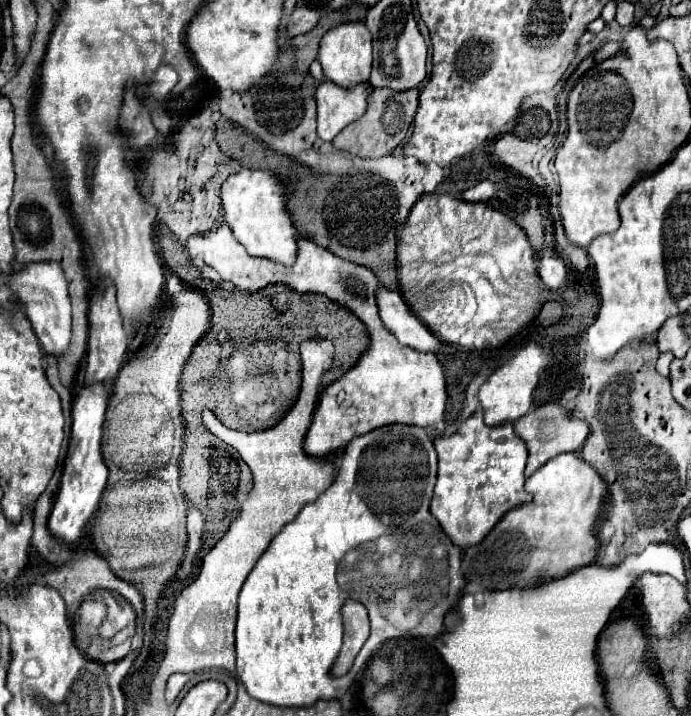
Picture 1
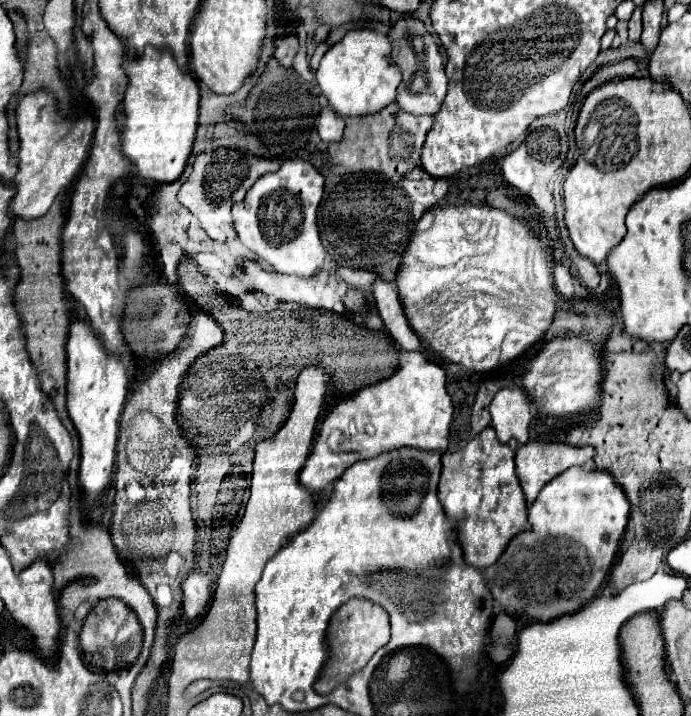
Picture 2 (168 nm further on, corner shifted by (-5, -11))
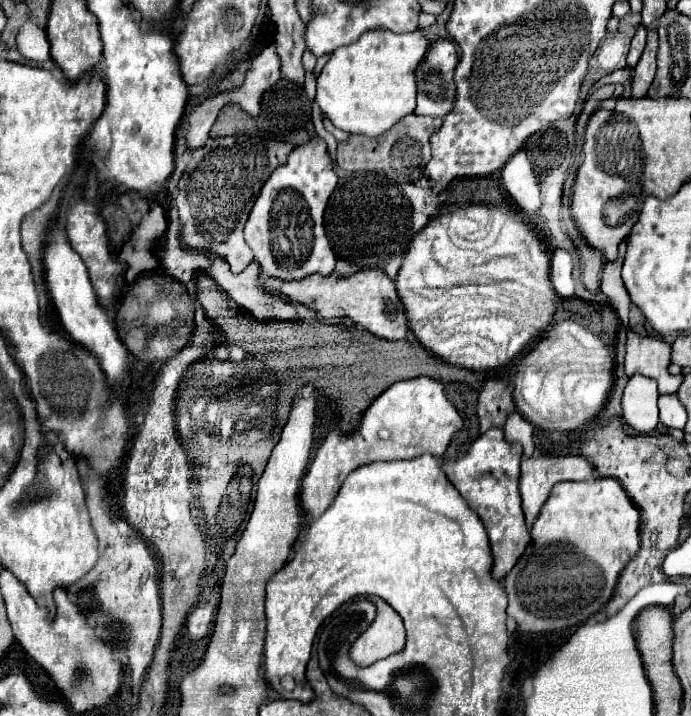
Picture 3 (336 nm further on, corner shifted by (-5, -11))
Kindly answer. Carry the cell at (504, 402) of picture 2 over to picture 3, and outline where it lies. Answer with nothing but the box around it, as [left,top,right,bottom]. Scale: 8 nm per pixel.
[504,412,535,456]

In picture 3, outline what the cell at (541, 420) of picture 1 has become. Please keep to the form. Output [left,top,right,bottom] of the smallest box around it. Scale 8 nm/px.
[520,456,594,528]

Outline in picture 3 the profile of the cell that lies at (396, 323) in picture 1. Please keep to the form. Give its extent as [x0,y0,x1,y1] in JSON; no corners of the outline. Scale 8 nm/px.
[262,270,408,340]

